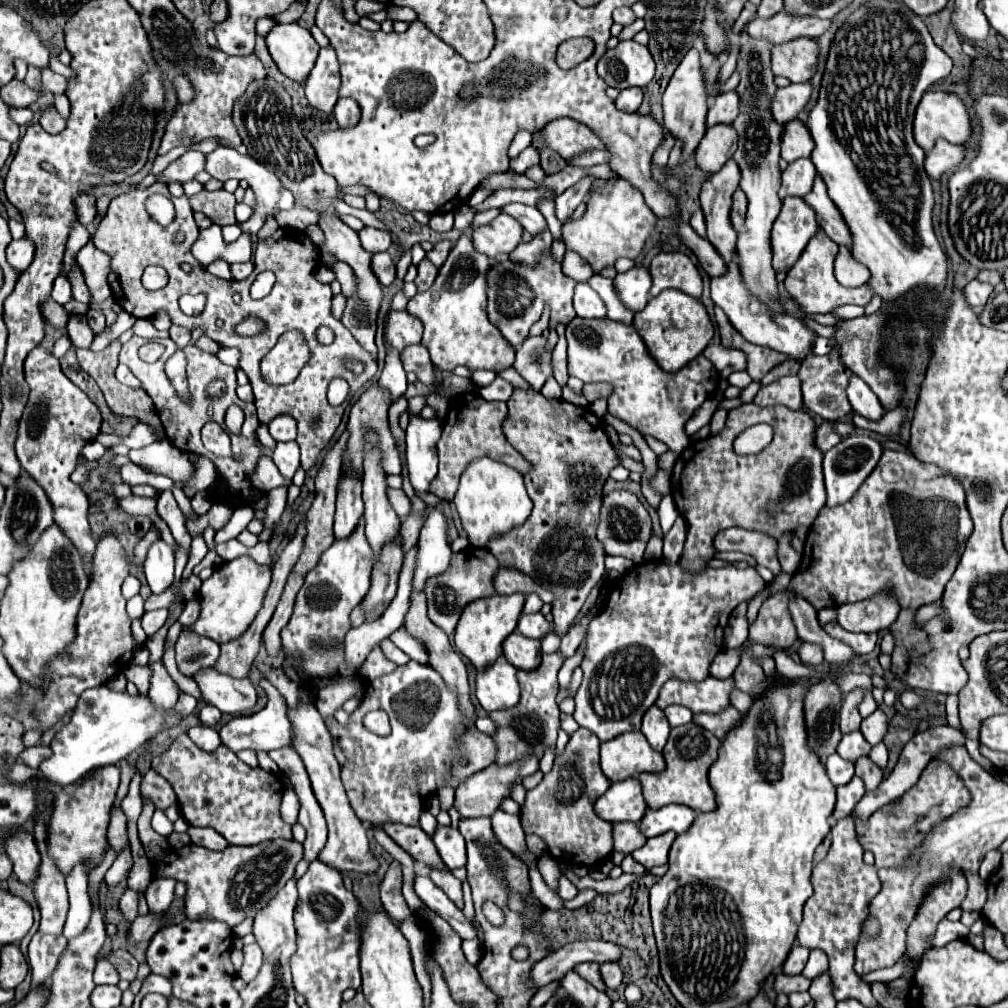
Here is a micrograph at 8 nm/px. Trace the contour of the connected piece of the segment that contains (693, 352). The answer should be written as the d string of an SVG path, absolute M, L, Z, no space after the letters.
M664 290L652 298L644 310L636 312L634 328L642 336L652 358L666 372L678 372L684 368L690 360L702 354L714 336L714 326L704 304L696 298L690 298L688 294L682 294L682 290Z

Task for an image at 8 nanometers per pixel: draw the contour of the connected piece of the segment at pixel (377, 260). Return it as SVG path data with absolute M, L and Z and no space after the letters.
M378 252L372 256L372 270L382 286L390 286L396 278L396 260L390 252Z

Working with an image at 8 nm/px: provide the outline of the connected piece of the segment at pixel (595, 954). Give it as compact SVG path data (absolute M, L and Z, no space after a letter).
M582 940L562 946L560 950L550 952L546 958L538 960L526 978L526 984L534 990L544 988L546 984L562 978L568 970L572 970L580 962L608 962L608 960L620 960L622 952L616 944L604 942L604 940Z

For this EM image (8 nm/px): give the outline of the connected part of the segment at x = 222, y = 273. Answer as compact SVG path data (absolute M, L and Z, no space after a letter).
M214 262L214 264L210 264L206 270L208 270L212 276L216 276L216 278L232 280L232 276L230 276L230 266L228 266L226 262Z

